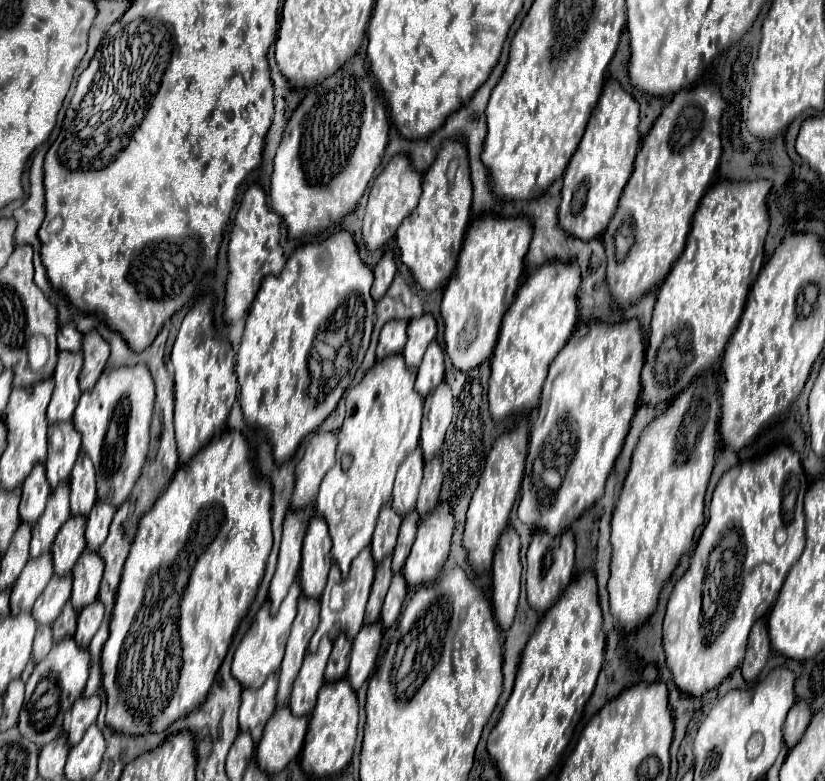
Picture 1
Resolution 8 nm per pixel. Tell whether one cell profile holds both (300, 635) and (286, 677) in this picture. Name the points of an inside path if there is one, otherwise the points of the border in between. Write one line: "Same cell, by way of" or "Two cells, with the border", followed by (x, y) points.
Same cell, by way of (290, 657)

